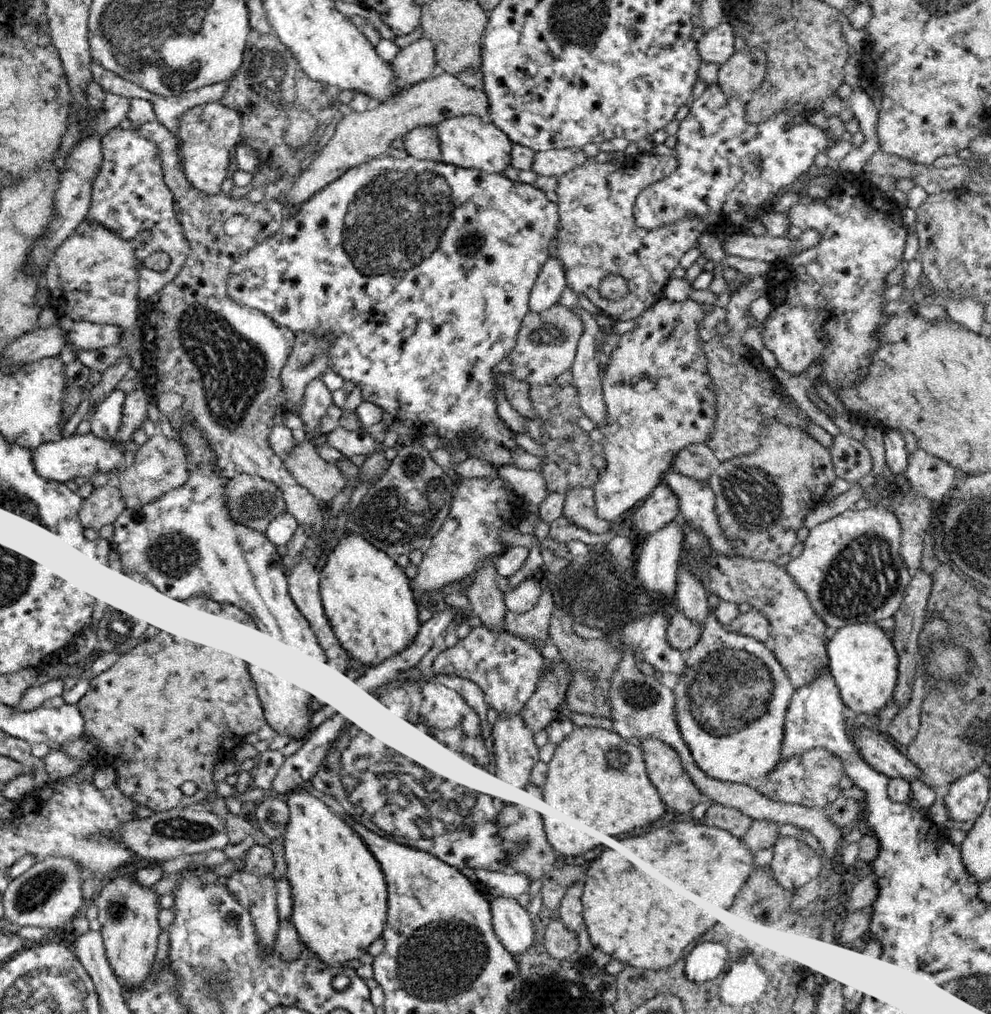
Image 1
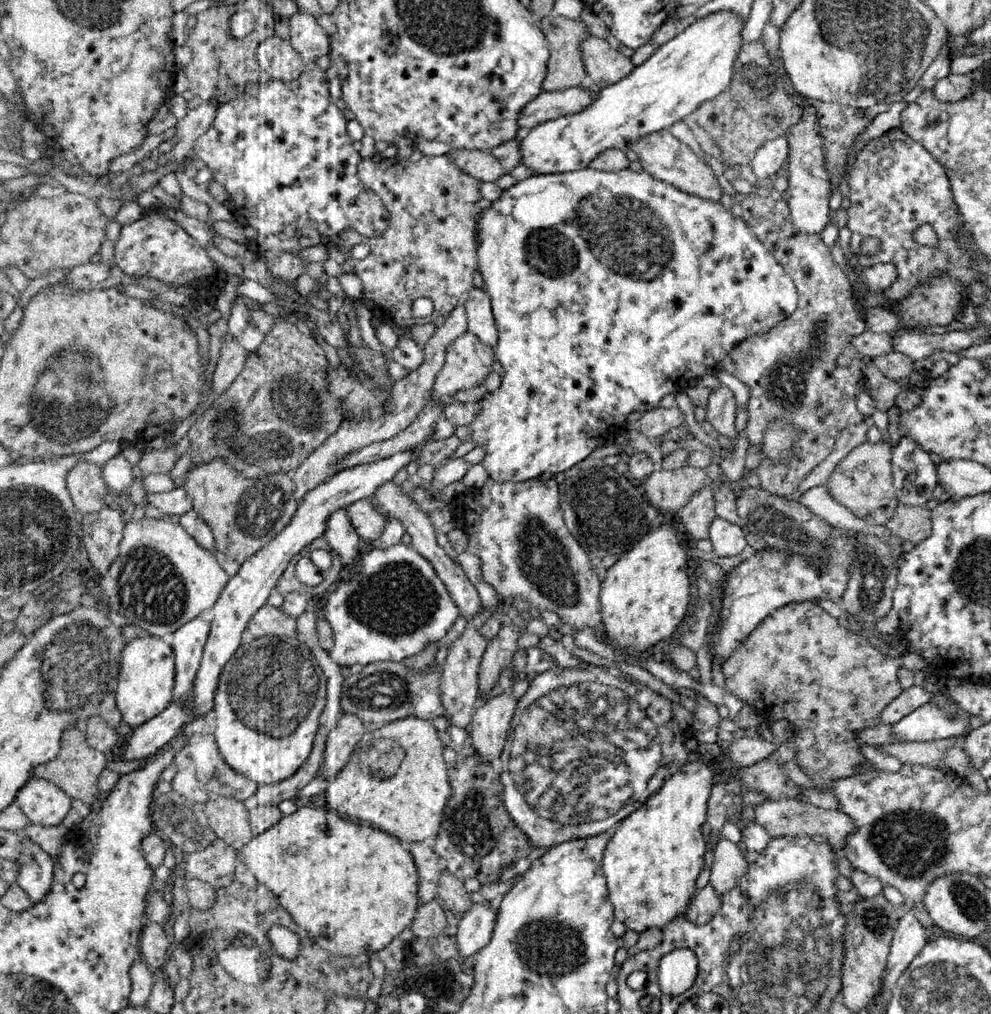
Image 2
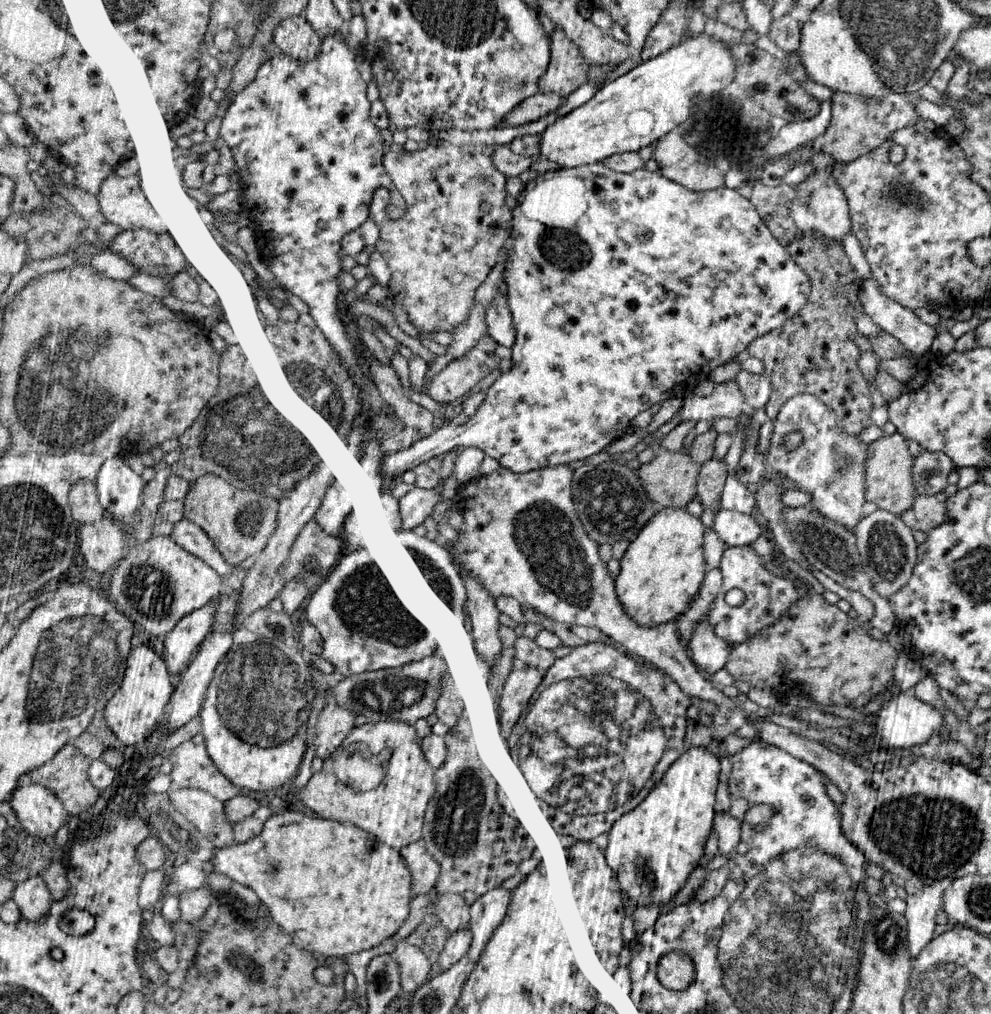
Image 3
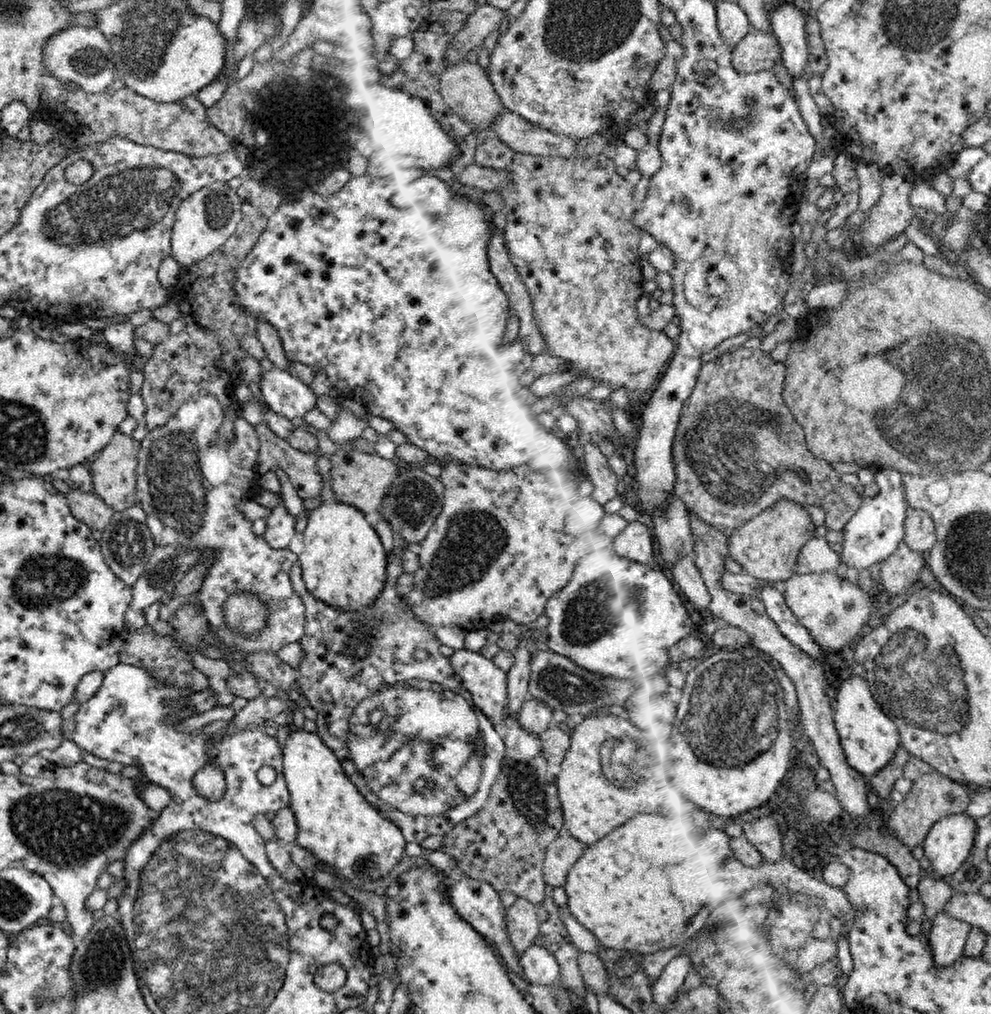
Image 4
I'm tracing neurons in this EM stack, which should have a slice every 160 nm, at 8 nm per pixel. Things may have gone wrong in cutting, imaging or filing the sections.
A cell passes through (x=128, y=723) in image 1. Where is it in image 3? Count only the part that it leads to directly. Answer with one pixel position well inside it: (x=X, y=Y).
(x=816, y=652)

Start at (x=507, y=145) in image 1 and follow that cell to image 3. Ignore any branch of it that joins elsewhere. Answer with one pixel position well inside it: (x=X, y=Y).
(x=638, y=110)

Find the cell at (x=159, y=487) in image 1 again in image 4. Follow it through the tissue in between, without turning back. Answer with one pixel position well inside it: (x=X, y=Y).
(x=114, y=473)

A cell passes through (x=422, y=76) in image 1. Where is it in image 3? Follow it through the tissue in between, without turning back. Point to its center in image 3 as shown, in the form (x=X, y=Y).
(x=600, y=47)

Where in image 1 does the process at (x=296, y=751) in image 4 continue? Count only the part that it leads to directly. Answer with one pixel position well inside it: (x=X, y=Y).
(x=337, y=901)

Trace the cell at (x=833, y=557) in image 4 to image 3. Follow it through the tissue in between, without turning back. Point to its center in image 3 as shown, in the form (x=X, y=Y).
(x=190, y=536)

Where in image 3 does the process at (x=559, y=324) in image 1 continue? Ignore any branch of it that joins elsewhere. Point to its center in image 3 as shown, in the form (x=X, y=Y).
(x=456, y=380)

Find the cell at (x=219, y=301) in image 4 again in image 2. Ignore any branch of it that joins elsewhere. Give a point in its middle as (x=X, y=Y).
(x=805, y=371)

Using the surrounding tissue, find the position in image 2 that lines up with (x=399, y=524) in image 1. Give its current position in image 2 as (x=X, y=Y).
(x=611, y=531)

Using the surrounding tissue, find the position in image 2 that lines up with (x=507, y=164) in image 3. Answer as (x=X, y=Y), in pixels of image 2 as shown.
(x=497, y=169)

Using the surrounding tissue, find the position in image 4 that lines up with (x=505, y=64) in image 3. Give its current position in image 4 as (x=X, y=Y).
(x=522, y=83)

